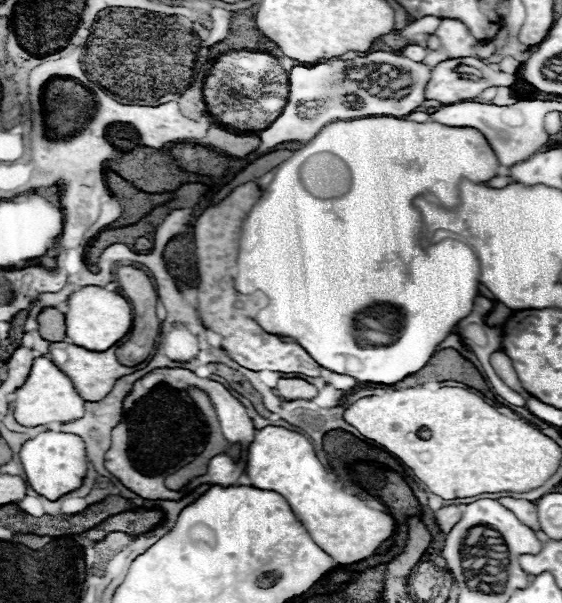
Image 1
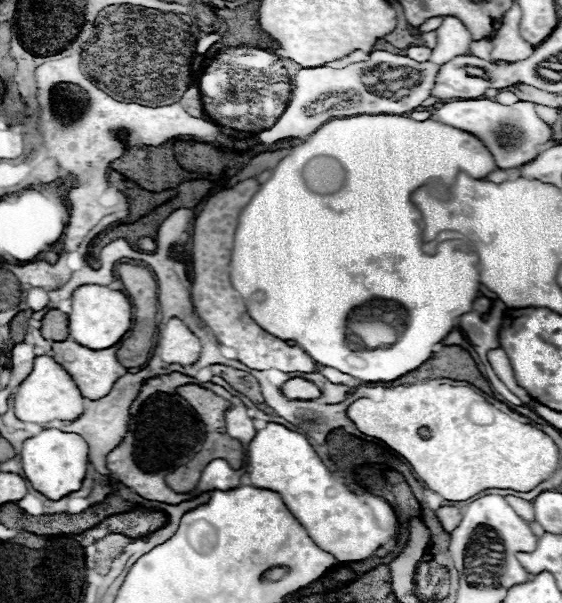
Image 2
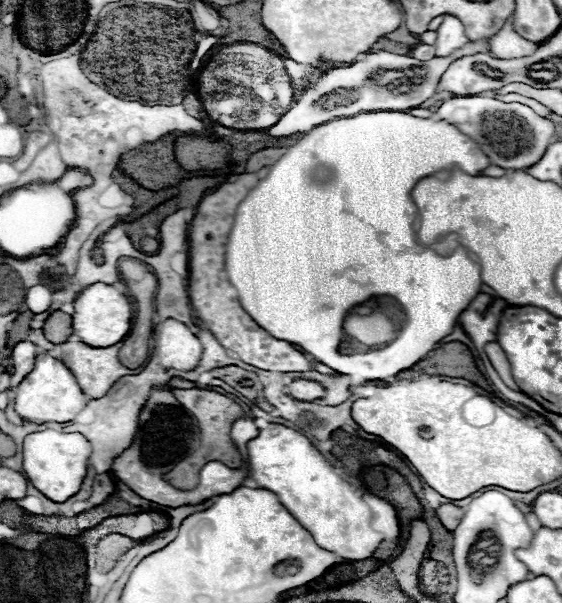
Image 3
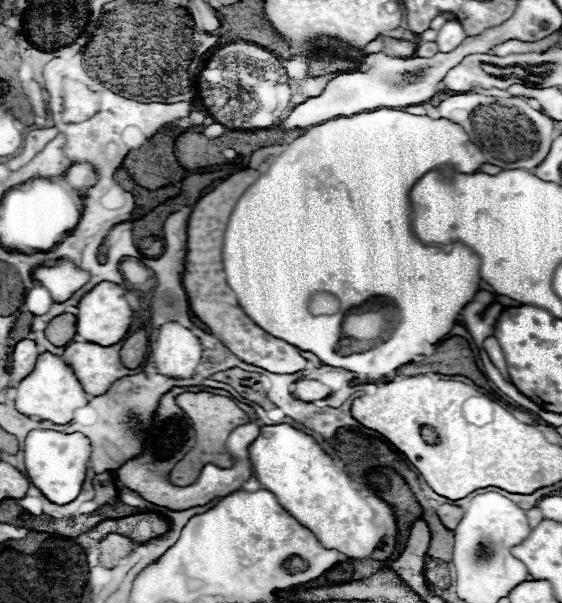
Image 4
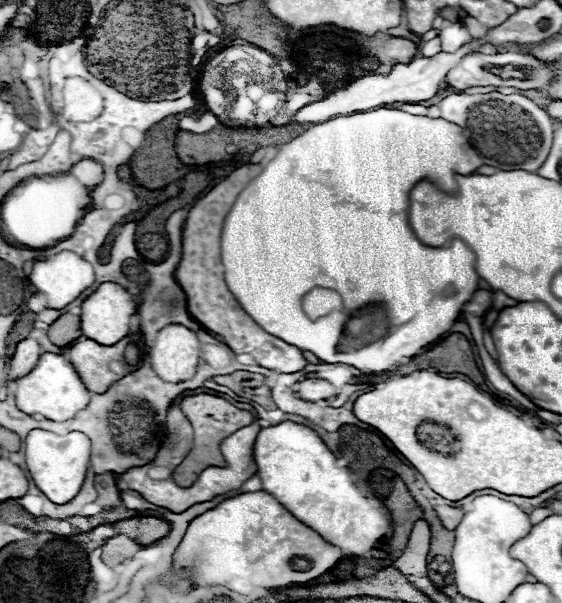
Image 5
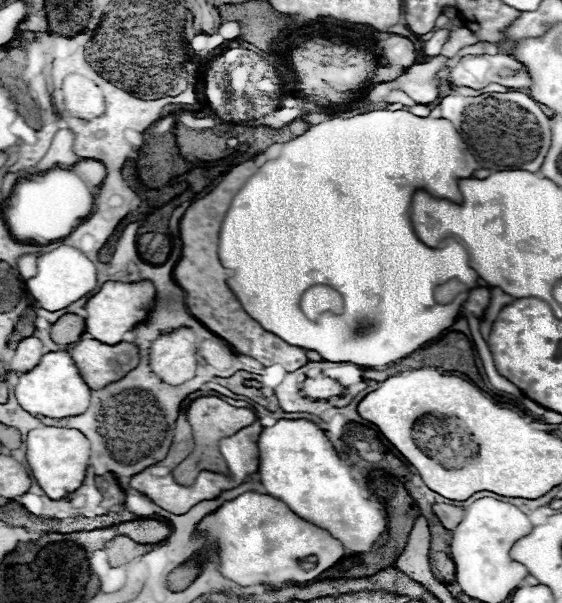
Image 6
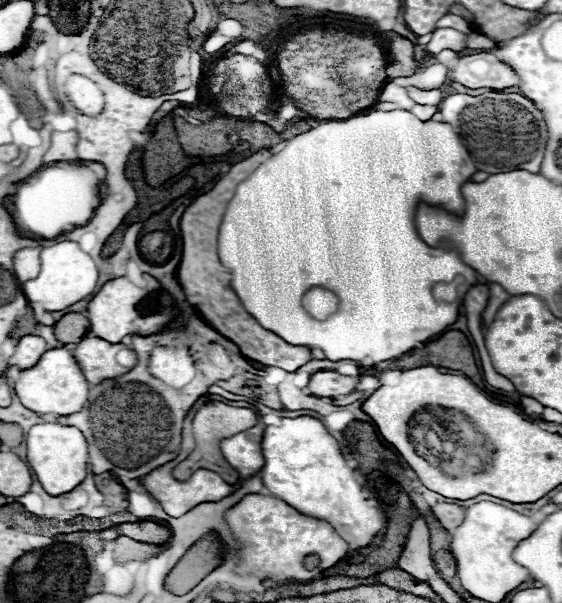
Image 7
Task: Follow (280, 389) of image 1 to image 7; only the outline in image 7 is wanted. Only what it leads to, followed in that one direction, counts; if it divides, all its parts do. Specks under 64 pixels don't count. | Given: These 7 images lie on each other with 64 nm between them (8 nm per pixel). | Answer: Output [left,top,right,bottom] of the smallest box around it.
[308,370,356,398]

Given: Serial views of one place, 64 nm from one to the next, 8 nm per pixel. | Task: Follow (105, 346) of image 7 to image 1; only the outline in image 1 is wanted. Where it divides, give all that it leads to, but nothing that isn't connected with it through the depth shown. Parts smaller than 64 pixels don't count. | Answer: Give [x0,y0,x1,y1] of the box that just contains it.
[48,342,136,402]

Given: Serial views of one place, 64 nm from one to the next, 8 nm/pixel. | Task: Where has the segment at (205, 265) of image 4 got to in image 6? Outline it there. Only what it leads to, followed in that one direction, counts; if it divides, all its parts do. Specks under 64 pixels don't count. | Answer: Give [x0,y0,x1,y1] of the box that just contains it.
[174,156,308,372]

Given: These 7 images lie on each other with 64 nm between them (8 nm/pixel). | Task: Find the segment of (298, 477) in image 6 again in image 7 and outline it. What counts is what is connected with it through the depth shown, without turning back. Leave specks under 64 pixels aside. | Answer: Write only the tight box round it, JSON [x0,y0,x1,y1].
[257,416,386,550]

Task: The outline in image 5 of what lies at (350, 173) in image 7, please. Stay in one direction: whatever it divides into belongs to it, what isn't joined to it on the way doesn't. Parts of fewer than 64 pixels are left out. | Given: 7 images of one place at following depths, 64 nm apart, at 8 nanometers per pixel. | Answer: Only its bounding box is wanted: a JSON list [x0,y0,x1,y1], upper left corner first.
[222,108,482,374]

